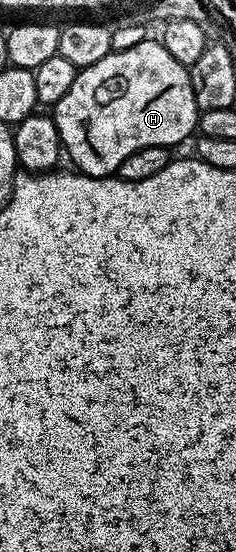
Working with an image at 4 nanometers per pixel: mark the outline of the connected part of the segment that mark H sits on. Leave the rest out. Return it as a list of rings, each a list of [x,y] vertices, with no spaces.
[[[154,39],[142,40],[129,50],[111,51],[101,62],[93,66],[78,69],[69,94],[53,106],[55,125],[59,131],[59,142],[62,151],[72,160],[74,167],[85,176],[110,177],[118,173],[121,162],[145,146],[171,148],[179,144],[197,128],[197,109],[195,95],[191,89],[190,71],[161,42]]]

